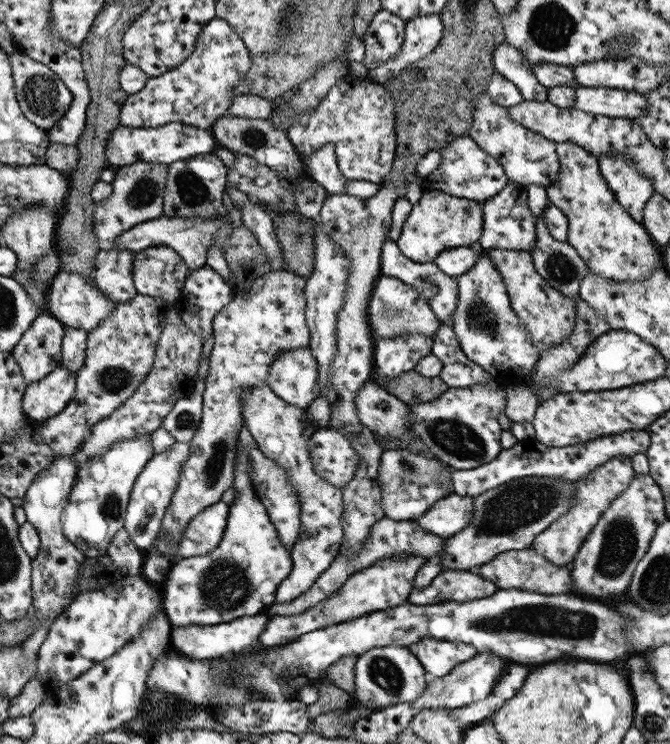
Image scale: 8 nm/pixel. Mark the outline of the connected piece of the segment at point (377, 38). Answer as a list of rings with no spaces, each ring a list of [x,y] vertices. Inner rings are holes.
[[[382,9],[374,15],[362,38],[366,52],[363,63],[367,69],[378,68],[401,51],[405,23],[403,18]]]

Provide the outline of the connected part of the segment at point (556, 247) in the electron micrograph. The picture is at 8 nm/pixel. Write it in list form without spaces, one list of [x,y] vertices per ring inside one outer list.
[[[542,212],[535,220],[537,241],[531,251],[535,269],[558,292],[567,297],[578,295],[588,266],[570,243],[552,238],[544,216]]]

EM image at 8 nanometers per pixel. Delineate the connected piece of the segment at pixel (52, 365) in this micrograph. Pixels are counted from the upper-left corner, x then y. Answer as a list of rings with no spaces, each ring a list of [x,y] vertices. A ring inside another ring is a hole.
[[[53,315],[37,316],[16,346],[13,356],[20,363],[26,384],[46,379],[62,366],[62,339],[65,325]]]

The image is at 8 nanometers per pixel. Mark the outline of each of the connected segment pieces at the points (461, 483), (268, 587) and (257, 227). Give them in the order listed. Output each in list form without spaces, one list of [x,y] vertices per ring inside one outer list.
[[[648,429],[626,431],[626,432],[622,432],[622,433],[618,433],[614,435],[602,436],[600,438],[596,438],[588,442],[583,442],[582,444],[574,444],[572,446],[564,446],[564,447],[544,446],[541,442],[538,442],[535,438],[522,439],[522,440],[519,440],[512,448],[509,448],[508,450],[502,449],[500,451],[500,454],[498,454],[498,456],[494,460],[491,460],[488,464],[483,464],[482,466],[477,466],[476,468],[473,468],[470,470],[457,471],[456,469],[452,469],[451,479],[453,482],[453,492],[462,497],[475,498],[478,495],[482,494],[483,492],[486,492],[487,490],[492,490],[493,488],[496,488],[497,486],[500,486],[501,484],[504,484],[504,483],[507,483],[507,482],[510,482],[519,478],[524,478],[524,477],[552,477],[555,479],[566,479],[568,481],[577,481],[578,479],[586,478],[586,476],[588,476],[590,472],[592,472],[598,466],[601,466],[602,463],[608,461],[610,458],[616,458],[616,456],[622,456],[623,454],[625,454],[626,456],[633,457],[635,454],[638,454],[639,452],[645,453],[648,450],[648,447],[650,445],[651,445],[651,436],[650,436]]]
[[[238,442],[237,455],[235,458],[233,486],[231,488],[232,490],[235,490],[235,497],[234,500],[229,504],[228,526],[226,528],[226,531],[224,531],[222,540],[218,543],[218,546],[216,546],[216,548],[214,548],[211,553],[180,559],[177,563],[172,565],[167,579],[161,586],[162,592],[164,593],[165,616],[169,618],[172,626],[214,626],[215,624],[230,622],[244,616],[256,616],[258,614],[265,614],[270,606],[276,603],[276,590],[278,590],[280,584],[288,576],[290,576],[290,572],[293,569],[290,551],[281,543],[275,526],[270,522],[265,506],[261,503],[261,500],[258,500],[258,497],[254,494],[249,471],[250,461],[251,458],[248,456],[247,452],[244,451],[243,448],[240,446],[240,442]]]
[[[227,184],[225,191],[228,198],[232,201],[235,208],[241,210],[242,223],[253,234],[259,245],[264,249],[267,261],[271,262],[272,271],[284,271],[283,268],[283,252],[279,245],[276,231],[274,231],[274,223],[272,223],[272,215],[260,204],[251,201],[251,197],[238,190],[235,186]]]

